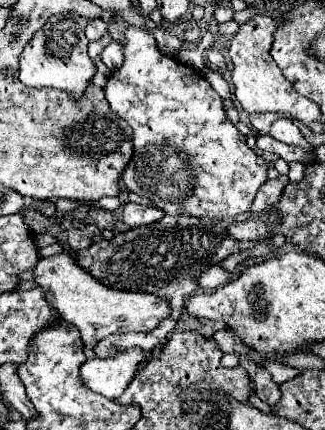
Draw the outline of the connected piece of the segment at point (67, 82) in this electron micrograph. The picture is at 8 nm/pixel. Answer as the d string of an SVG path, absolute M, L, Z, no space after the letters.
M50 17L50 21L34 33L20 53L20 81L28 87L54 87L80 97L96 73L92 59L88 57L88 39L84 29L88 25L86 17Z

